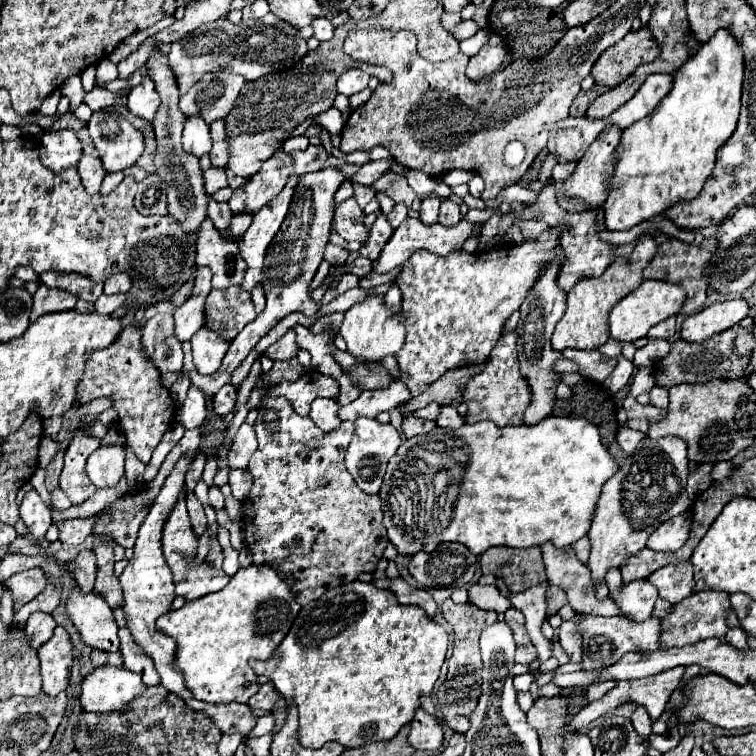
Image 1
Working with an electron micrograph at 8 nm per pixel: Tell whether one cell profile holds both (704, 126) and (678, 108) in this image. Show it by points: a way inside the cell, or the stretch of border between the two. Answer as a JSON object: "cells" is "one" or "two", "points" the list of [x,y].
{"cells":"one","points":[[694,115]]}

